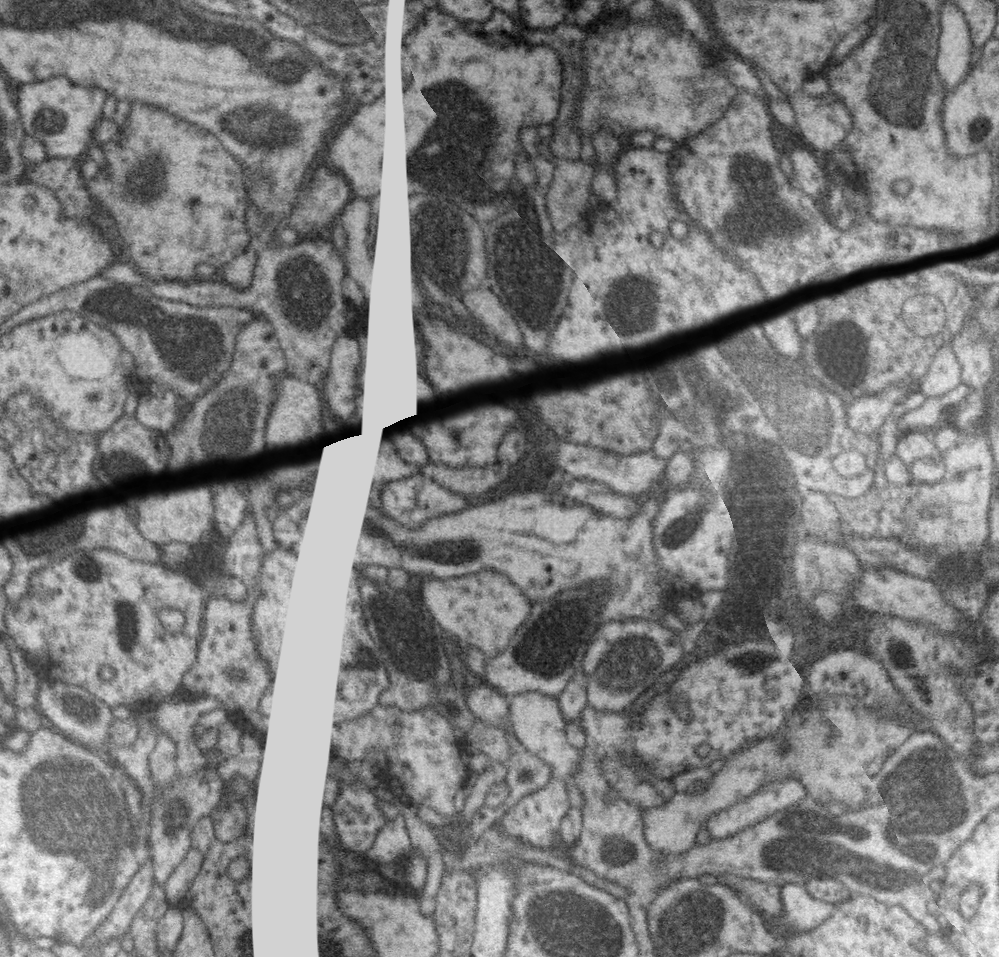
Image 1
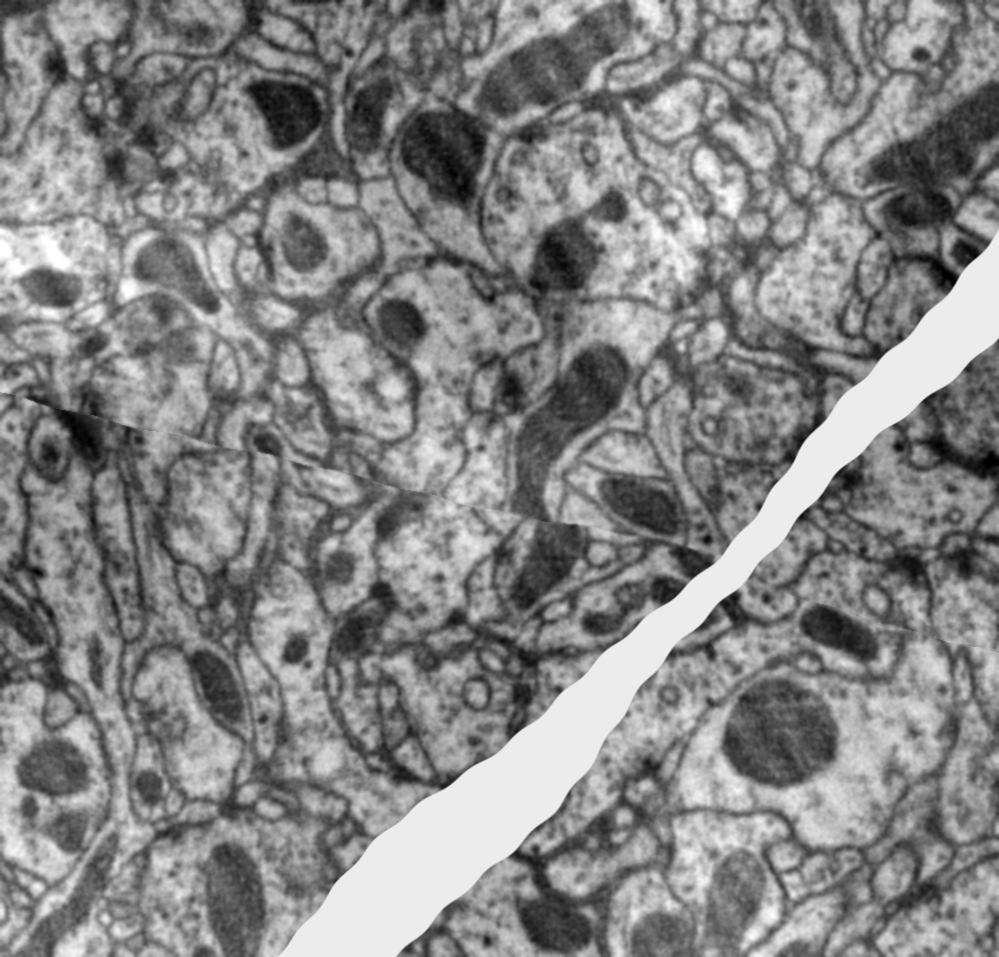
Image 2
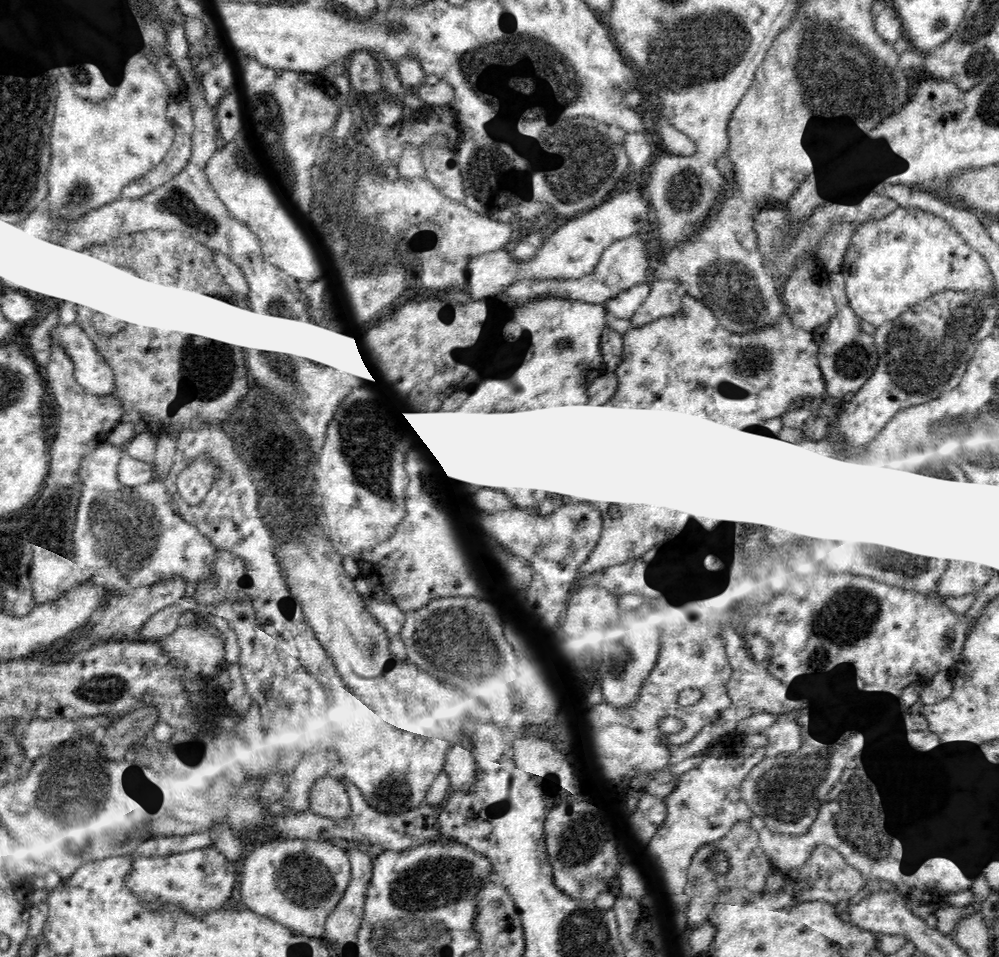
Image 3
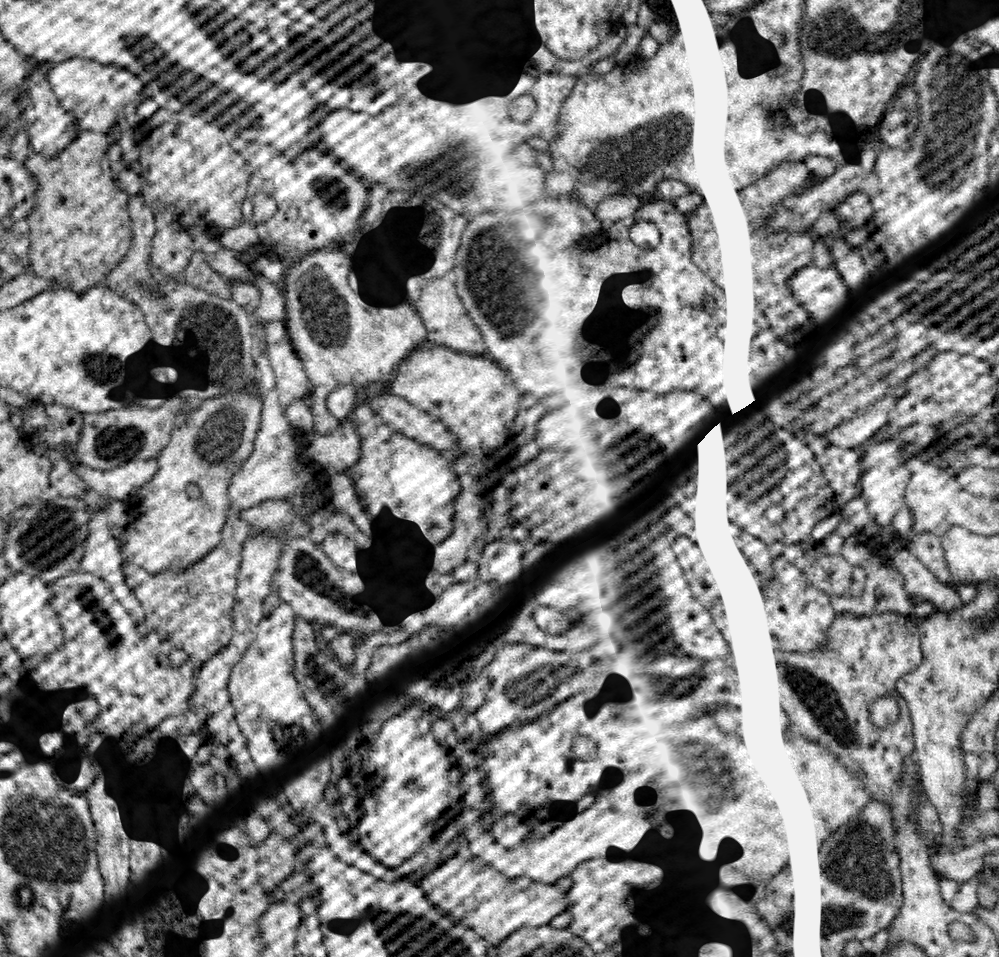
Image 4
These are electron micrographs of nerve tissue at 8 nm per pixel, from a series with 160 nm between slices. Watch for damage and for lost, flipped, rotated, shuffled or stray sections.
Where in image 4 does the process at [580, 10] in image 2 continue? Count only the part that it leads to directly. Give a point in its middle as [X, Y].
[683, 116]

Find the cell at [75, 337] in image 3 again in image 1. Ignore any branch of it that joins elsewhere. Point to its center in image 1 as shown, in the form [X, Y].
[945, 374]

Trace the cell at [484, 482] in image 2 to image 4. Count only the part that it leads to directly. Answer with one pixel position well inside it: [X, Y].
[502, 563]

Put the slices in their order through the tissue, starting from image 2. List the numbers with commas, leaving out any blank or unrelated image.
2, 4, 1, 3

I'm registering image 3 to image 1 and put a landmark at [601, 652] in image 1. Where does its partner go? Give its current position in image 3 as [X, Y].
[478, 625]

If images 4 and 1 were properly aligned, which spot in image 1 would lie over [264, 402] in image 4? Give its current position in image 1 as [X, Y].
[257, 414]

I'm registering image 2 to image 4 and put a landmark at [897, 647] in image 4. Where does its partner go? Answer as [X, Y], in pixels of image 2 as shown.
[911, 587]

